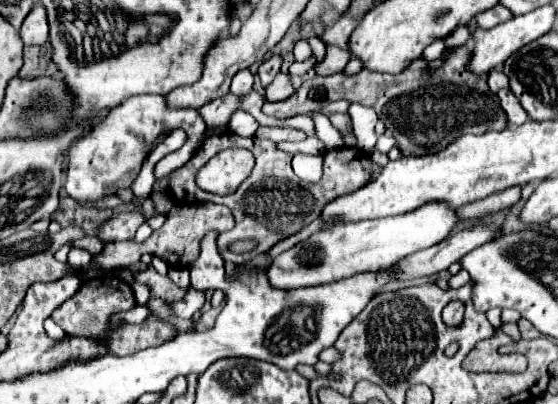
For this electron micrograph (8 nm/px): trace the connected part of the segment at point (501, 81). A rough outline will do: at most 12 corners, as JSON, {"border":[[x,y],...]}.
{"border":[[494,69],[488,85],[494,93],[508,89],[508,77]]}

